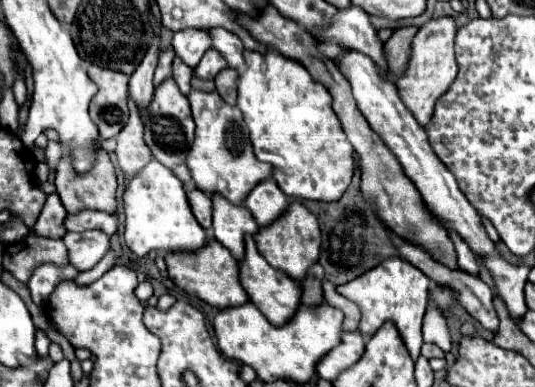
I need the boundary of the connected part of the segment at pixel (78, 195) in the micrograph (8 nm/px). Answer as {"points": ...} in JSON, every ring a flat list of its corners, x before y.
{"points":[[99,149,99,153,97,153,97,163,95,163,93,171,89,171,85,175,77,175,73,171,73,167,69,167,69,159,65,159,65,153,63,153,59,167,57,167,57,175,55,175,55,187,57,187,59,199,61,199,61,203,63,203,63,207,67,209,69,215,75,215,75,213,85,211,85,209,105,211,105,213,111,213,111,215,117,211,115,169,113,169,113,163,111,163,107,151,103,151,103,149]]}

